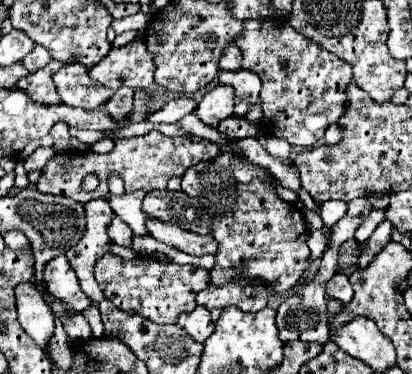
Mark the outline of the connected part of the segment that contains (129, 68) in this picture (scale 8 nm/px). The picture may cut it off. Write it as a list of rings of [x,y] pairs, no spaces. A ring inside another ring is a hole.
[[[131,41],[123,47],[111,49],[103,61],[89,69],[89,77],[109,89],[119,87],[151,87],[153,83],[153,61],[143,41]]]

